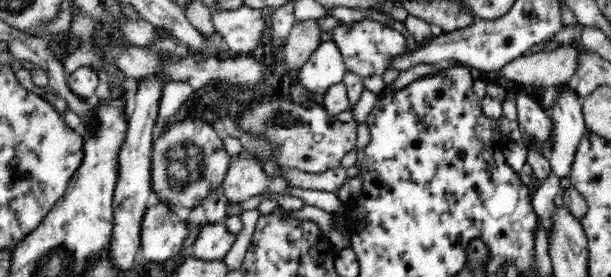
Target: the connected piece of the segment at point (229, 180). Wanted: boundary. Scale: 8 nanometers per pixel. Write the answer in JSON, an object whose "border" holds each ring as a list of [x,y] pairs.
{"border":[[[241,155],[237,162],[230,159],[230,167],[223,183],[223,194],[227,205],[241,206],[255,195],[272,190],[282,197],[288,195],[288,182],[285,179],[265,177],[253,155]]]}

